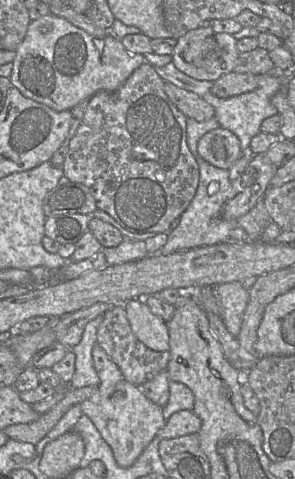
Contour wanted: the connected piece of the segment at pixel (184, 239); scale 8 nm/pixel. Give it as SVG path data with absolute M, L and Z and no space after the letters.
M193 118L187 119L187 145L199 167L199 183L196 194L187 209L180 217L178 227L168 235L167 243L161 248L160 254L168 255L177 251L211 246L230 241L230 232L236 226L235 221L221 219L220 214L226 203L232 181L228 169L215 167L205 161L198 153L198 141L207 132L220 127L215 118L199 122Z

